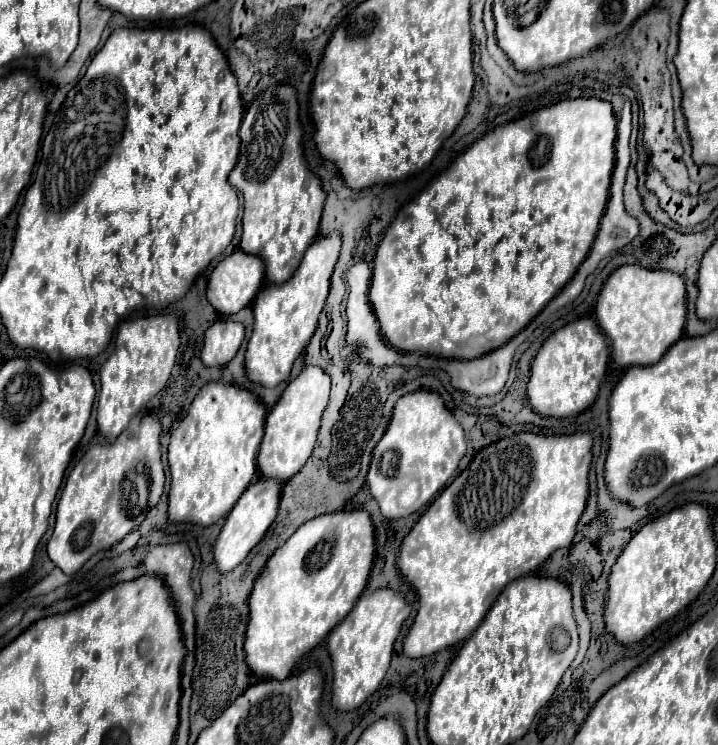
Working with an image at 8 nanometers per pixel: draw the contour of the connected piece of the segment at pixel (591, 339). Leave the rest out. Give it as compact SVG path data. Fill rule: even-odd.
M591 318L575 320L555 330L539 348L531 364L531 376L527 380L527 398L535 412L553 418L567 418L587 410L599 392L609 362L609 346Z

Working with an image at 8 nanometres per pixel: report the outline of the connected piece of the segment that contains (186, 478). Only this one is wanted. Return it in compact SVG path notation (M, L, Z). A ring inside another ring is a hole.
M209 382L199 390L181 426L171 434L171 444L169 444L171 490L169 490L169 510L167 510L169 522L211 526L229 514L229 510L245 492L257 470L255 456L259 452L259 444L263 438L263 426L265 426L265 408L259 402L259 398L253 396L251 392L223 382Z

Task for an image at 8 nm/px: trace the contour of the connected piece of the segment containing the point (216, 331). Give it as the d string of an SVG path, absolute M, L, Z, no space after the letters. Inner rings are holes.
M217 320L205 330L201 360L205 366L225 366L239 350L245 328L235 320Z

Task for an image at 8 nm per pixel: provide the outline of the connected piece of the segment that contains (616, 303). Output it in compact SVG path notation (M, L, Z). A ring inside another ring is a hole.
M619 266L597 296L595 316L601 330L611 340L611 354L617 366L655 364L685 332L687 292L683 276L669 270Z

